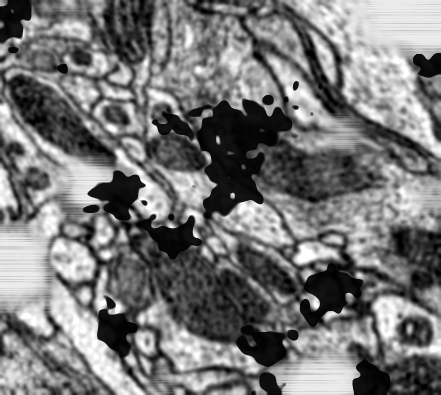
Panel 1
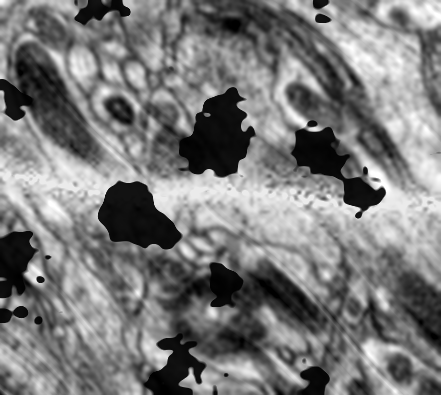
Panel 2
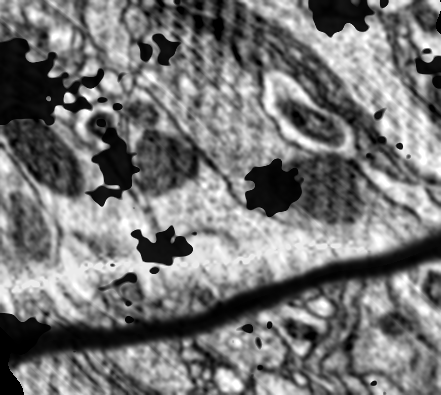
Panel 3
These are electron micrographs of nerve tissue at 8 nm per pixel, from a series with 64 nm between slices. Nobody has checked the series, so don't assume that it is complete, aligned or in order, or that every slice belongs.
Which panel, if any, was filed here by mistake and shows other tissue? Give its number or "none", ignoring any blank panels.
none

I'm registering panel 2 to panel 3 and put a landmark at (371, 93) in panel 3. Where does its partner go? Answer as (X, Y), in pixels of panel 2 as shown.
(390, 95)

